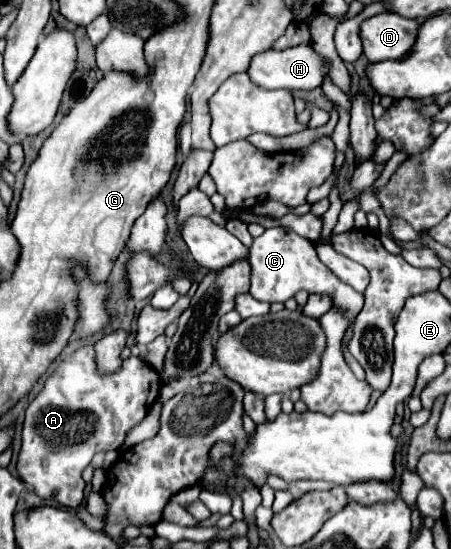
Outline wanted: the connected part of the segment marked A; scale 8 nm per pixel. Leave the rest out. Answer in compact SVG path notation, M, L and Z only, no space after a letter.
M83 346L79 348L67 362L63 362L55 374L47 380L45 388L39 392L39 396L27 406L25 412L25 422L23 422L23 448L19 452L19 462L17 470L23 482L33 486L35 494L43 500L57 502L63 508L75 510L83 502L83 492L85 492L85 480L83 480L83 470L85 466L93 460L93 456L101 450L117 450L123 440L127 430L131 430L137 422L145 418L149 408L157 402L161 396L161 386L163 380L161 376L141 358L127 358L123 362L123 368L113 374L113 376L95 376L93 372L85 370L95 370L93 362L93 346Z

